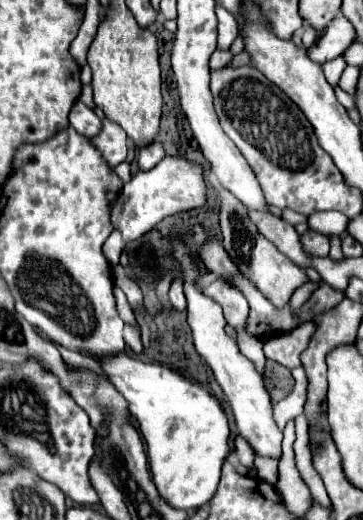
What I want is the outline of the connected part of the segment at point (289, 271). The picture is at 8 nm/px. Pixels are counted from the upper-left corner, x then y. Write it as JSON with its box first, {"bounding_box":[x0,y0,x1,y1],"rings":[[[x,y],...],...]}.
{"bounding_box":[220,188,308,308],"rings":[[[220,188],[220,200],[222,200],[222,210],[220,210],[220,228],[224,236],[224,250],[230,254],[230,260],[238,266],[240,274],[250,280],[270,302],[274,308],[284,308],[292,296],[292,292],[308,280],[306,272],[298,268],[290,258],[286,258],[270,240],[262,238],[258,234],[256,226],[248,220],[246,206],[238,202],[228,190]]]}

